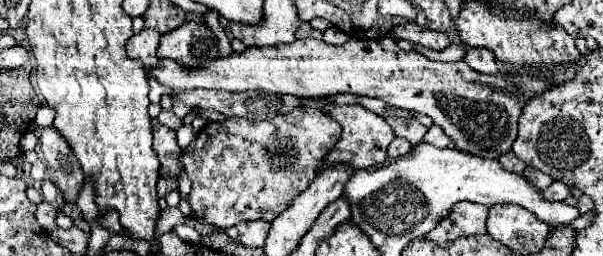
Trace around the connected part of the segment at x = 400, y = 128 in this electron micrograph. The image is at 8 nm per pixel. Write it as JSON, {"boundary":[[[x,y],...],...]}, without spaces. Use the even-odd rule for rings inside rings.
{"boundary":[[[334,95],[330,97],[332,101],[344,105],[344,103],[360,103],[366,109],[374,111],[376,115],[380,115],[382,119],[388,121],[388,125],[394,129],[394,133],[406,141],[410,141],[412,145],[422,143],[424,133],[428,131],[422,123],[418,123],[408,111],[404,109],[396,109],[390,107],[388,103],[384,103],[382,99],[370,99],[370,97],[358,97],[358,95]]]}

